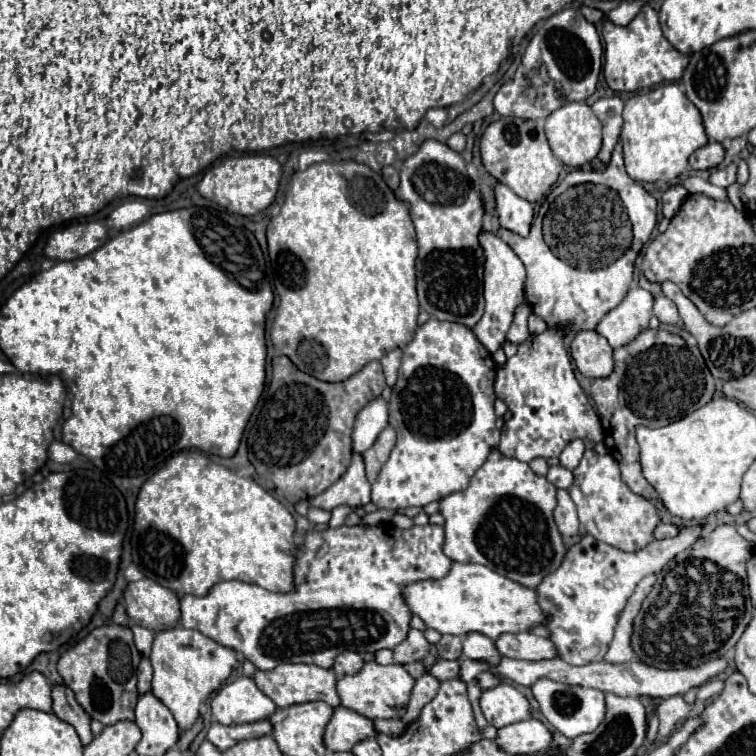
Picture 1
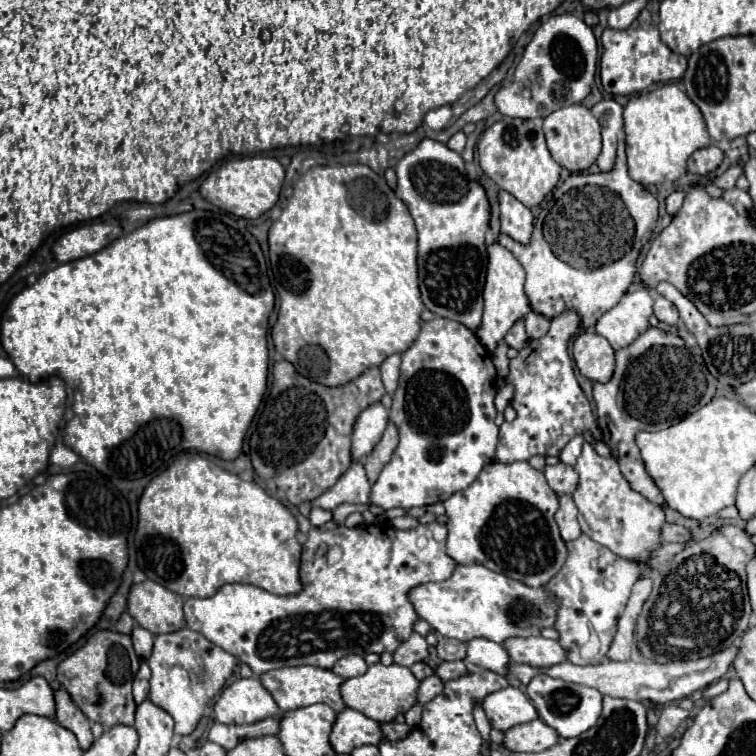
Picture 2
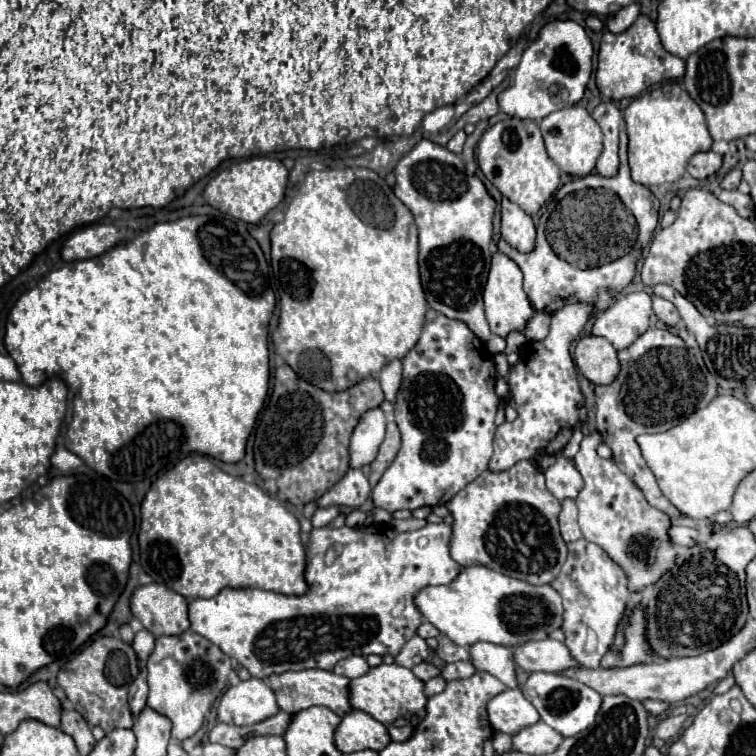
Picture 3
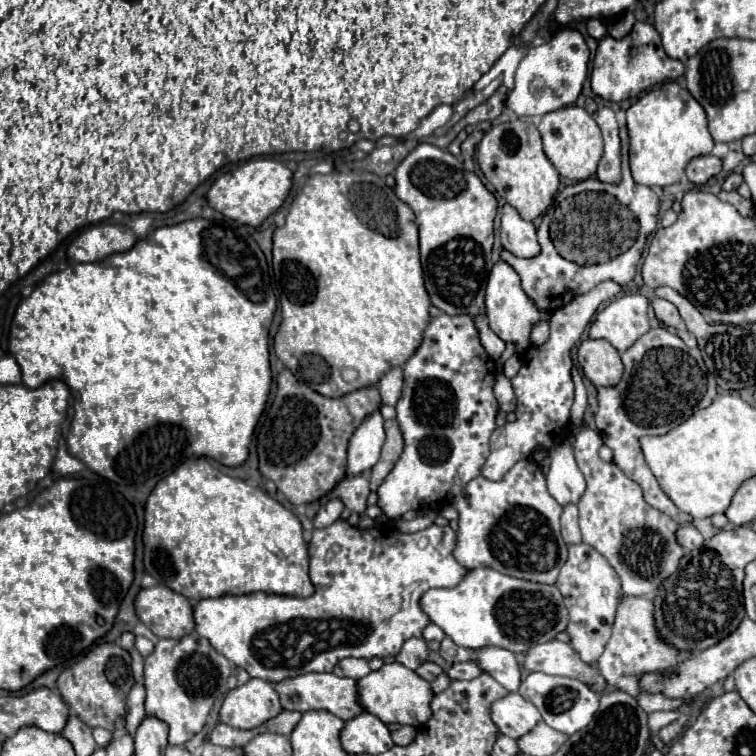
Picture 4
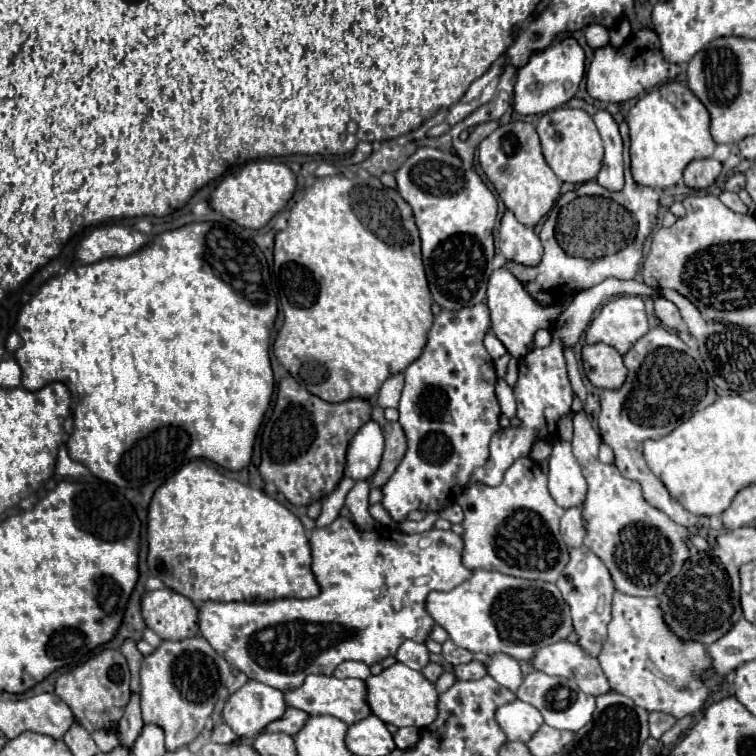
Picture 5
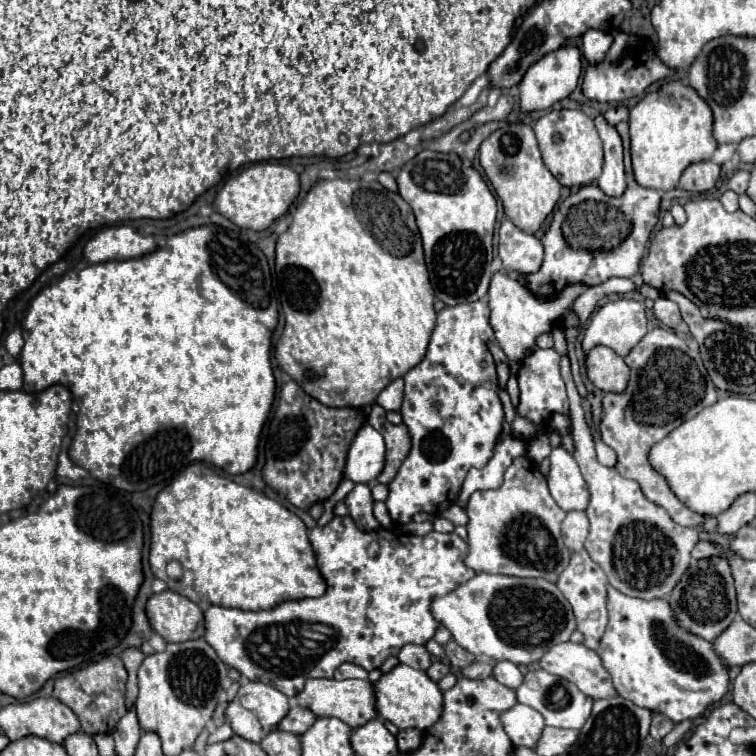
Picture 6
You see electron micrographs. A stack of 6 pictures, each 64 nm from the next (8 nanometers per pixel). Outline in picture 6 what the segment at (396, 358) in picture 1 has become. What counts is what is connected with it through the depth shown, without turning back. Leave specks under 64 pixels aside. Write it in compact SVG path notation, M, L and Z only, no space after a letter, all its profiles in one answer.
M396 378L392 380L378 396L378 404L384 408L384 410L400 410L400 404L402 404L402 392L404 392L404 380L402 378Z

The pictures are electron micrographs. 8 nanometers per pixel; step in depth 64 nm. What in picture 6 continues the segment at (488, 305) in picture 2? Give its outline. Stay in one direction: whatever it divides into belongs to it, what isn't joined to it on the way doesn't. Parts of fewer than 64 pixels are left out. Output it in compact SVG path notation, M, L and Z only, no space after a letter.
M496 272L492 276L490 282L490 290L488 290L488 298L490 298L490 326L494 330L496 342L502 346L502 350L506 352L506 356L512 362L520 362L524 356L532 354L536 348L536 338L544 332L552 332L554 328L558 328L558 320L564 316L564 312L572 306L572 302L586 290L588 286L584 284L570 284L568 288L564 288L562 296L556 300L546 300L542 304L542 300L538 300L536 296L532 296L532 292L528 292L528 288L524 288L516 278L512 278L510 274L504 272Z

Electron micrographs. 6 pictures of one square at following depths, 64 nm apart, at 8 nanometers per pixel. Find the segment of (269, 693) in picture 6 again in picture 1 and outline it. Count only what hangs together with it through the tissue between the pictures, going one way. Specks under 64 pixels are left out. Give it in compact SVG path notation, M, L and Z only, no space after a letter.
M240 676L212 696L210 708L220 724L230 726L266 720L276 710L276 704L258 690L252 678Z

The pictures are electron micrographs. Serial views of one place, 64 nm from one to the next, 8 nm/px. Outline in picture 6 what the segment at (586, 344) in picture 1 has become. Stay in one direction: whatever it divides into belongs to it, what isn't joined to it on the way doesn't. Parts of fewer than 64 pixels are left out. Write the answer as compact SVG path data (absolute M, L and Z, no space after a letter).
M596 346L586 352L586 372L590 382L604 392L624 392L630 376L624 360L606 346Z

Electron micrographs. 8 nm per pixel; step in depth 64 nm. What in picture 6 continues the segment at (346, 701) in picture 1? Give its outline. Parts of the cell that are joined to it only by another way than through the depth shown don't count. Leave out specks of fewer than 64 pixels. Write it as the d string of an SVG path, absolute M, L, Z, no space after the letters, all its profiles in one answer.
M406 664L394 666L390 672L382 674L378 682L374 682L374 696L376 696L376 712L380 718L392 722L394 726L402 728L418 728L428 730L442 712L442 690L436 682L432 682L426 672L414 670Z

